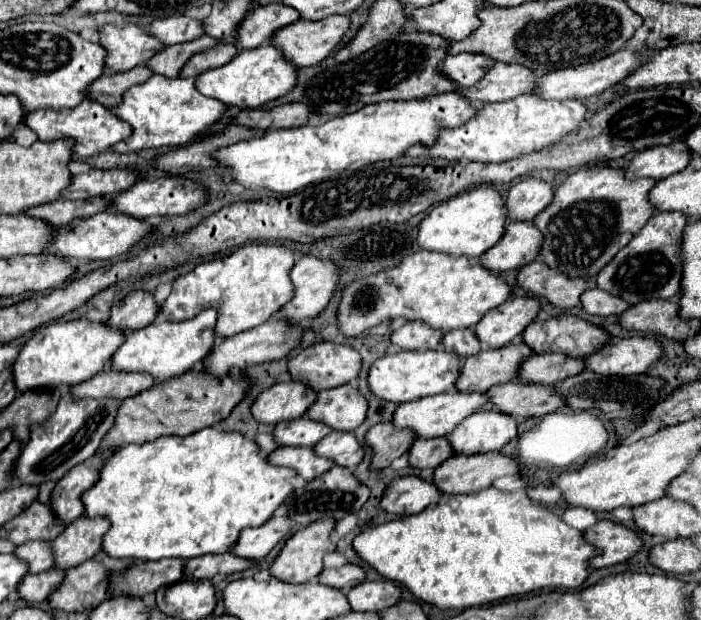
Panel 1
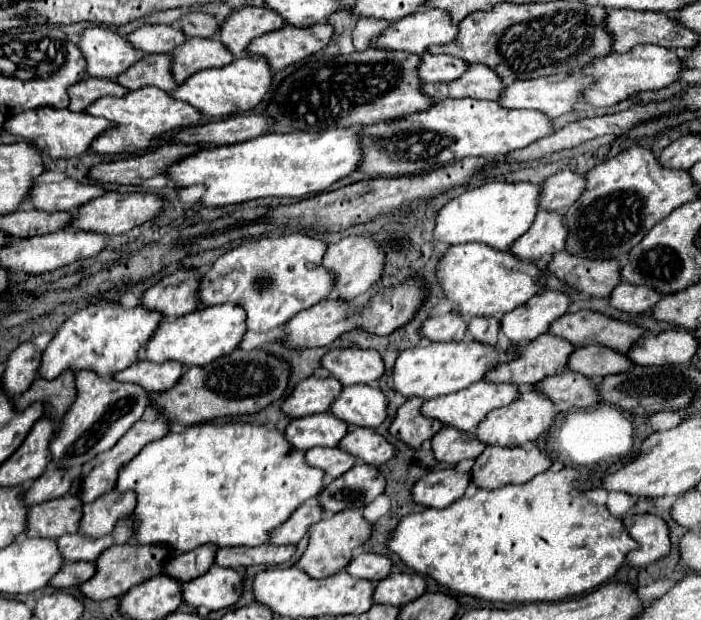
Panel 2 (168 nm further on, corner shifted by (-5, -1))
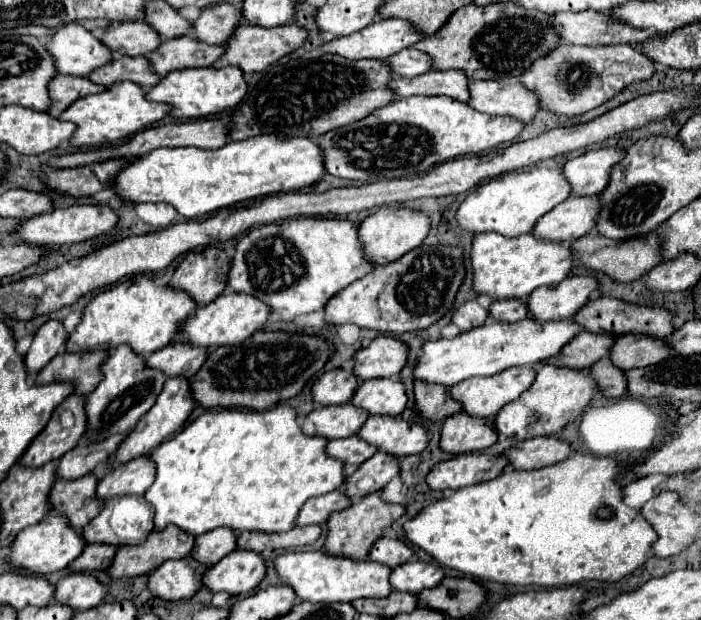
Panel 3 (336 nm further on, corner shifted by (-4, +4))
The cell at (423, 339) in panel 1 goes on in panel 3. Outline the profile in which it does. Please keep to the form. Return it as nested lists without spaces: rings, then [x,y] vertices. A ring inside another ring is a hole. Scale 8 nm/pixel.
[[[468,300],[464,306],[460,306],[454,312],[452,324],[456,324],[462,330],[472,330],[476,326],[482,326],[488,318],[490,318],[490,312],[486,308],[482,308],[476,300]]]

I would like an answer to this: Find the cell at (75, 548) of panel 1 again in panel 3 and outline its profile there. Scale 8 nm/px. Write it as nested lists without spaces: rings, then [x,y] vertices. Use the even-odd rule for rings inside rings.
[[[150,454],[138,456],[132,462],[110,470],[98,484],[98,498],[110,500],[116,496],[126,494],[144,494],[148,486],[156,478],[156,464],[152,462]]]

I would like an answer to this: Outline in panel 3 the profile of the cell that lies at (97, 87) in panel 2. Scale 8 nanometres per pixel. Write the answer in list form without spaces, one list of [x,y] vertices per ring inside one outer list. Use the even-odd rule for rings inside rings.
[[[56,74],[50,84],[48,84],[48,94],[50,94],[50,108],[46,110],[50,116],[58,118],[72,102],[76,102],[82,96],[88,94],[98,94],[100,90],[104,90],[104,86],[96,86],[92,82],[88,82],[88,78],[72,78],[72,76],[62,76]]]

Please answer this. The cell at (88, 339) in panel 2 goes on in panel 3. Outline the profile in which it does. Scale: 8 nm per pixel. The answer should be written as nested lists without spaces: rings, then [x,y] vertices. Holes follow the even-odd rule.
[[[136,274],[134,278],[128,278],[114,288],[96,294],[96,298],[86,306],[82,322],[68,336],[66,350],[80,352],[108,348],[110,344],[112,348],[120,344],[130,344],[136,354],[148,356],[168,346],[180,332],[184,320],[188,320],[188,314],[192,314],[196,308],[198,304],[196,300],[192,300],[190,294],[168,284],[156,284],[150,276]]]

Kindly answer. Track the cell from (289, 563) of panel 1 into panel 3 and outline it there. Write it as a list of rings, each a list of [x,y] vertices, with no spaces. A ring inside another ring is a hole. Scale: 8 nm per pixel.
[[[382,492],[368,494],[362,500],[356,500],[350,508],[340,510],[332,514],[332,518],[328,518],[328,536],[324,544],[324,550],[328,548],[328,554],[348,554],[350,558],[356,558],[356,560],[368,558],[372,544],[384,534],[384,530],[390,528],[394,520],[406,514],[406,508],[402,504],[384,502],[380,496]]]

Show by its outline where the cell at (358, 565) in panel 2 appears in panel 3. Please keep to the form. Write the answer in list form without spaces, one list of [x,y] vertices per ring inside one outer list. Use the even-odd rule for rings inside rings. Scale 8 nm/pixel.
[[[380,538],[376,542],[376,546],[372,548],[370,560],[384,562],[384,564],[396,568],[396,566],[412,560],[414,556],[416,556],[414,550],[404,540],[400,540],[400,538]]]

